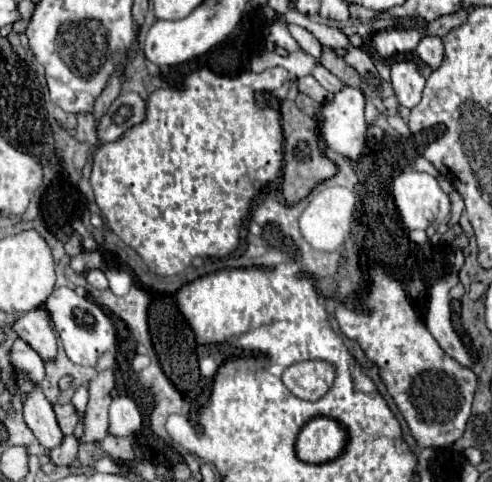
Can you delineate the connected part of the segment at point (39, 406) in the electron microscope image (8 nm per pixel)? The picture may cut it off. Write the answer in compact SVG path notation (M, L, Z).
M21 376L17 380L17 386L21 392L27 394L27 400L23 406L23 416L25 416L27 426L33 430L33 434L37 436L41 446L45 446L47 450L57 448L57 444L61 444L61 440L63 440L63 432L57 424L53 406L43 396L41 388L31 384L25 376Z

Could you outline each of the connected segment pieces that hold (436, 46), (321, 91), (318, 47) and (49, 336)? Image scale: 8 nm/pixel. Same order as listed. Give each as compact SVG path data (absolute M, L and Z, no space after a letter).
M427 34L421 38L419 46L417 46L417 58L421 58L429 68L437 68L443 60L443 42L439 36Z
M306 76L298 80L298 90L311 96L317 102L329 102L333 98L331 92L327 92L312 76Z
M288 24L287 27L293 38L297 40L300 48L317 58L317 61L319 61L322 53L322 45L315 36L308 30L295 24Z
M37 308L33 312L23 312L13 322L13 330L25 340L33 350L39 352L43 360L53 360L57 354L57 338L53 334L53 326L45 308Z

